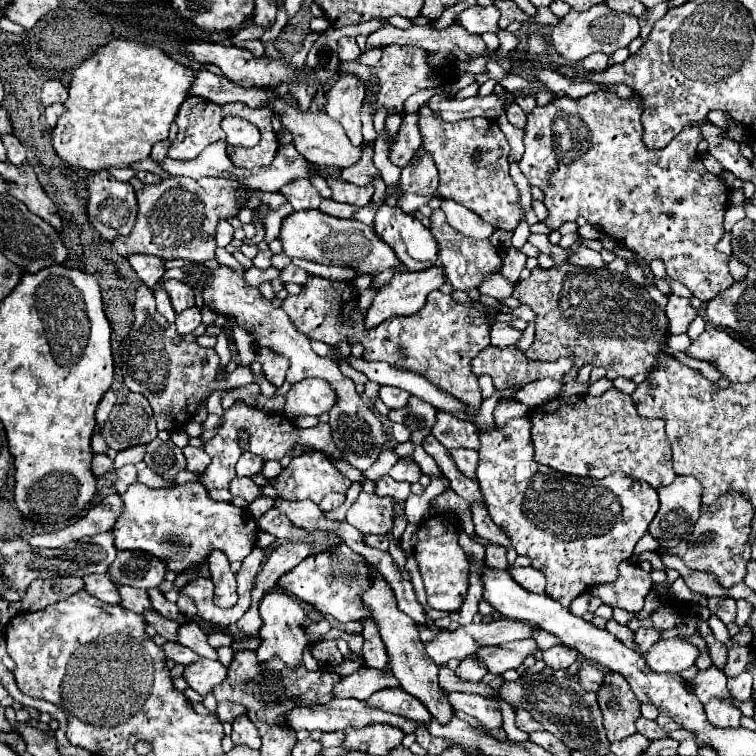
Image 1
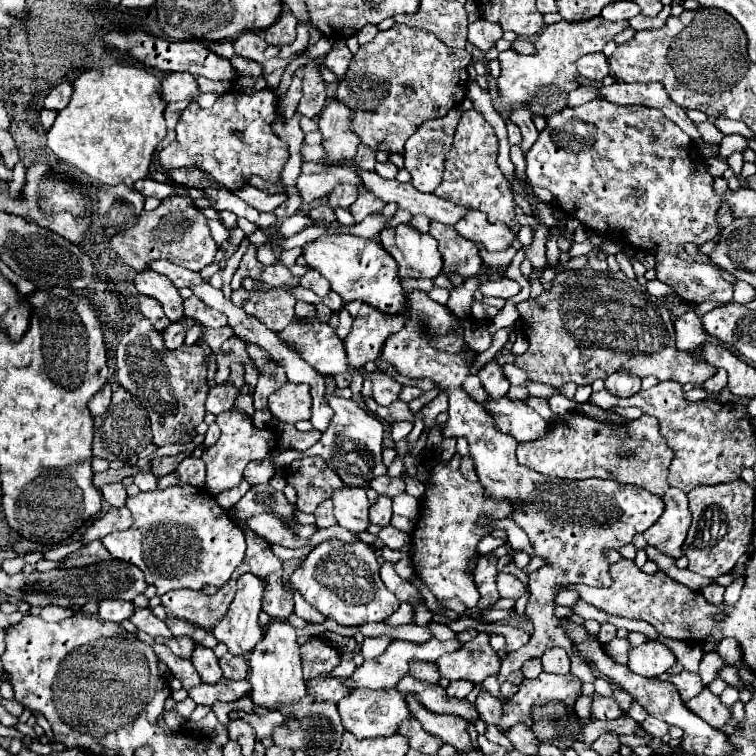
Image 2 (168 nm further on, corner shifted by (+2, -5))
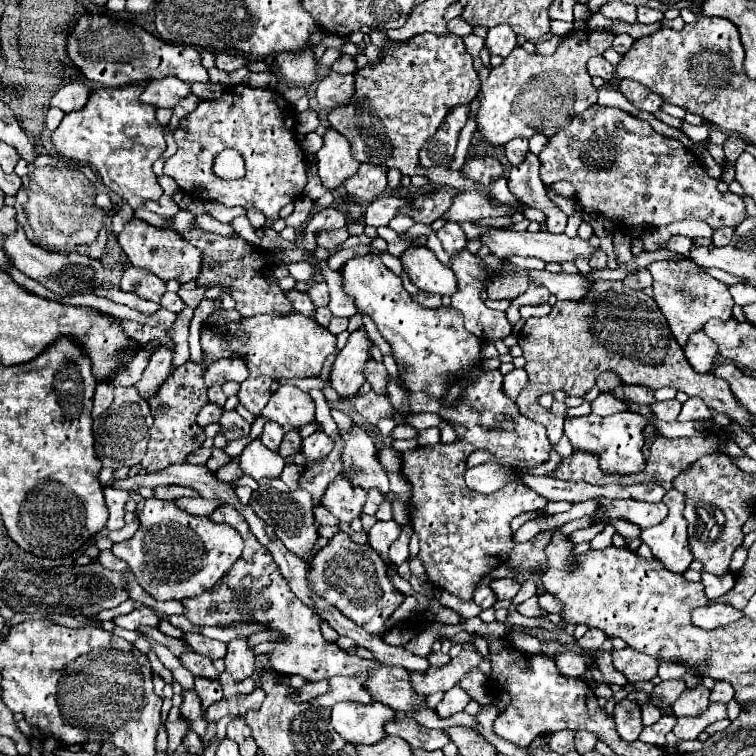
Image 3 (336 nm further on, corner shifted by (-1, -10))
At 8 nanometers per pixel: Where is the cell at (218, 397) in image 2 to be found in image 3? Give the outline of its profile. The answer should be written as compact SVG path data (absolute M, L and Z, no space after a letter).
M207 403L207 405L199 411L199 415L197 415L197 425L205 427L205 425L209 425L209 423L217 423L219 417L221 417L221 413L223 413L221 407L217 407L215 403Z

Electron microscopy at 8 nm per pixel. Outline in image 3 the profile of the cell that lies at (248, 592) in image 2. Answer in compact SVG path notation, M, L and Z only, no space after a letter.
M239 637L227 645L225 671L231 673L235 681L243 681L255 673L255 655L247 647L247 639Z

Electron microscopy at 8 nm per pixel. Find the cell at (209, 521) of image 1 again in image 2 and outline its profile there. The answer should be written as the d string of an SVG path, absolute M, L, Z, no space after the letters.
M172 486L166 490L140 492L138 496L126 500L126 508L132 512L132 526L128 530L108 534L102 542L112 554L112 558L136 564L144 572L146 582L158 588L158 596L180 588L200 590L206 584L224 586L244 558L246 540L242 528L238 528L238 524L228 516L228 512L220 508L216 500L212 500L212 496L204 490L198 490L194 486Z

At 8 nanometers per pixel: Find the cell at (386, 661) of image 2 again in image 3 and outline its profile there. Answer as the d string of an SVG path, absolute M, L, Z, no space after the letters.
M353 675L353 677L333 677L329 679L329 691L325 695L317 695L317 699L311 699L311 705L321 707L333 707L341 701L355 701L355 703L371 703L371 695L363 687L367 675Z

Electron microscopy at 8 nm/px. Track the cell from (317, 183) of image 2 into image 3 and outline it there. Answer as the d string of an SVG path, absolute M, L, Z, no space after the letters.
M359 165L357 175L353 175L351 179L345 181L345 189L353 199L361 201L363 205L371 203L387 187L385 173L387 173L387 169L381 165Z

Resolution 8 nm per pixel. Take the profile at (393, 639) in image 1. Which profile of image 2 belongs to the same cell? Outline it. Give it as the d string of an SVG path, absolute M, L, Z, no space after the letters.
M406 698L406 702L410 706L412 716L422 724L424 730L442 738L446 744L454 746L460 752L472 750L472 742L470 742L470 736L466 730L468 722L464 718L432 714L430 710L426 710L426 706L422 706L422 702L418 702L418 698Z

